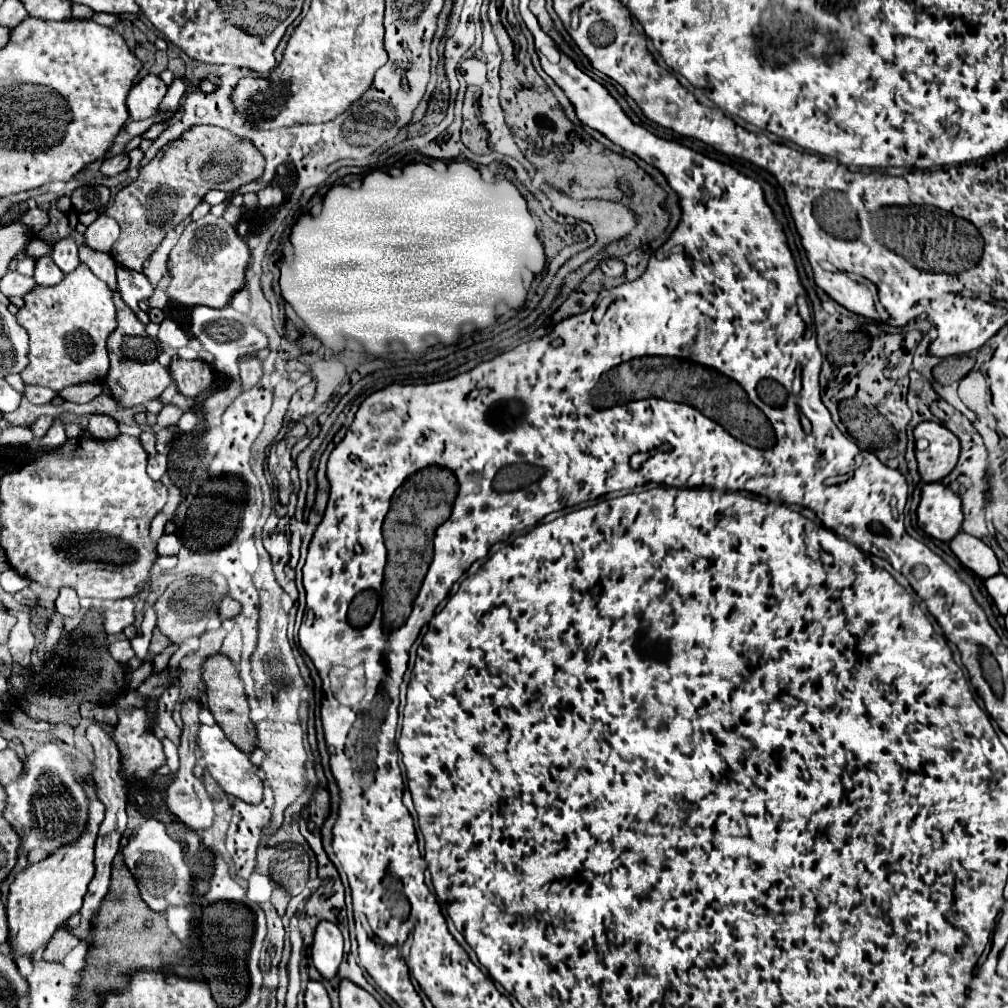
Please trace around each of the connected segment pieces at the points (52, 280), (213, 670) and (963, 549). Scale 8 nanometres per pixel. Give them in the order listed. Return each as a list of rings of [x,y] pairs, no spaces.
[[[42,256],[36,260],[36,268],[34,268],[34,280],[42,286],[54,286],[64,278],[62,270],[56,270],[56,264],[52,262],[52,258]]]
[[[216,654],[210,656],[204,664],[202,664],[202,680],[206,684],[206,706],[212,712],[214,720],[218,722],[218,726],[224,730],[226,738],[238,748],[242,750],[242,746],[254,746],[256,740],[256,728],[252,724],[252,720],[248,718],[248,702],[246,702],[246,694],[244,694],[244,684],[238,678],[238,668],[230,662],[230,658]]]
[[[960,532],[950,540],[950,550],[980,578],[990,578],[998,572],[998,560],[992,548],[966,532]]]

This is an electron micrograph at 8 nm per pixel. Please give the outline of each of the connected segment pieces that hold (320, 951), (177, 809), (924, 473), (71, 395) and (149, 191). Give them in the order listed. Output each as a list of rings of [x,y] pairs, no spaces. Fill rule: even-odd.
[[[322,920],[314,932],[312,960],[324,978],[334,978],[342,962],[342,932],[334,922]]]
[[[186,698],[180,702],[180,714],[182,714],[182,736],[180,736],[180,746],[178,746],[178,754],[180,754],[180,768],[178,774],[174,778],[174,782],[168,786],[168,794],[166,794],[166,804],[170,808],[170,812],[184,822],[186,826],[190,826],[192,830],[204,830],[208,826],[212,826],[214,820],[214,810],[212,810],[212,800],[206,794],[206,788],[202,784],[200,778],[196,778],[192,774],[194,762],[196,762],[196,726],[198,726],[198,710],[200,704],[194,698]]]
[[[922,422],[914,428],[914,438],[928,440],[928,448],[916,450],[918,472],[924,482],[940,482],[958,462],[960,442],[944,426],[936,422]]]
[[[84,382],[84,384],[76,384],[76,386],[68,386],[60,392],[60,396],[64,400],[70,402],[90,402],[96,396],[100,396],[104,392],[102,384],[94,384],[94,382]]]
[[[192,126],[178,140],[172,140],[166,146],[162,146],[162,150],[150,160],[150,164],[140,168],[136,180],[124,186],[116,194],[114,202],[106,208],[104,214],[112,216],[120,224],[120,238],[114,242],[110,256],[116,260],[118,266],[142,272],[142,262],[156,250],[156,246],[164,240],[168,230],[172,230],[192,214],[192,210],[202,202],[208,190],[232,192],[248,182],[256,182],[262,176],[262,172],[264,156],[256,150],[256,146],[250,140],[218,126]]]

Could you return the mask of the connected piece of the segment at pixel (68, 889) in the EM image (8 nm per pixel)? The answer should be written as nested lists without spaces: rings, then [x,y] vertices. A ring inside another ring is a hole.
[[[92,800],[88,812],[88,830],[84,832],[84,838],[80,838],[76,846],[66,846],[64,850],[50,854],[46,860],[26,866],[12,882],[6,900],[6,914],[10,930],[8,944],[14,948],[16,958],[20,956],[32,958],[34,954],[42,952],[46,944],[52,940],[56,928],[82,908],[88,884],[94,878],[94,840],[102,820],[104,804],[100,800]]]

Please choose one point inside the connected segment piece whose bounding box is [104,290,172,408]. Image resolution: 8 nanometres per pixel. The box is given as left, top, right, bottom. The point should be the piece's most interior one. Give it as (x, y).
(135, 376)

